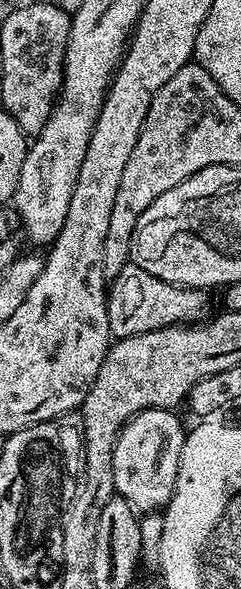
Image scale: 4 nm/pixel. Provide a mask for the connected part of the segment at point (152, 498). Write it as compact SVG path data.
M148 408L135 414L121 427L115 442L115 492L138 513L161 512L173 497L179 474L179 454L183 454L186 425L181 425L176 411Z

